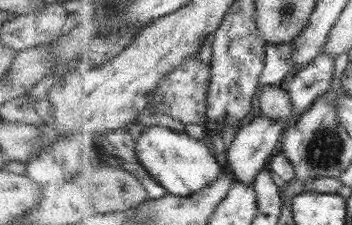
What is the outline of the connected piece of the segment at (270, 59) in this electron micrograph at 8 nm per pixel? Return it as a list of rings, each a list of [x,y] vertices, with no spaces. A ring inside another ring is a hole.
[[[269,43],[267,45],[266,66],[260,75],[260,84],[284,85],[293,72],[292,57],[294,57],[293,43]]]

